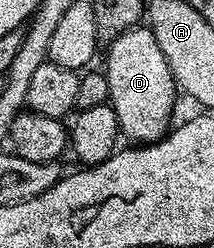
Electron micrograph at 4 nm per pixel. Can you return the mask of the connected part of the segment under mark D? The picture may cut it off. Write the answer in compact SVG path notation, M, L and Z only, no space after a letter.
M137 27L115 37L107 49L108 62L102 66L102 72L108 80L108 101L118 115L121 134L132 143L159 141L173 124L172 108L178 90L158 39L154 39L151 28Z

